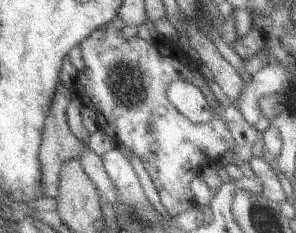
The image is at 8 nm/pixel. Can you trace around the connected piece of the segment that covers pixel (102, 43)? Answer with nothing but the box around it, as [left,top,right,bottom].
[72,16,235,217]

